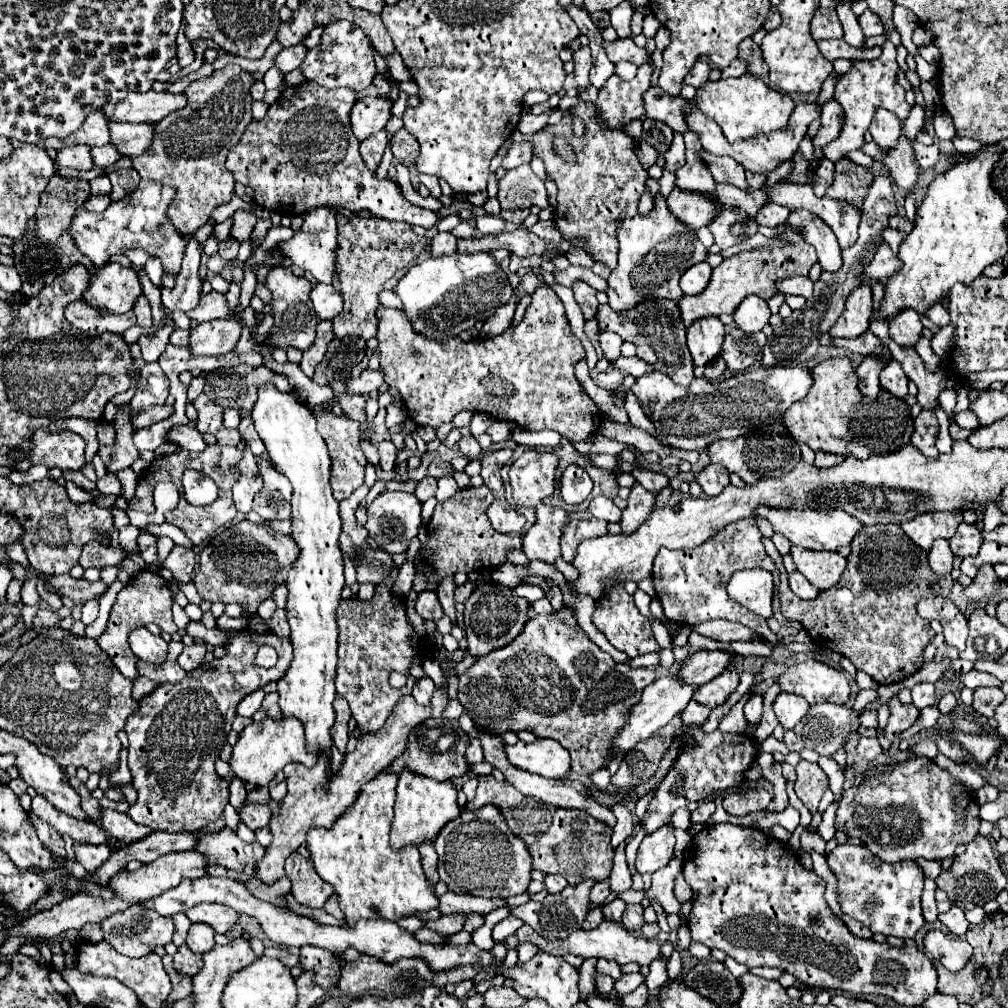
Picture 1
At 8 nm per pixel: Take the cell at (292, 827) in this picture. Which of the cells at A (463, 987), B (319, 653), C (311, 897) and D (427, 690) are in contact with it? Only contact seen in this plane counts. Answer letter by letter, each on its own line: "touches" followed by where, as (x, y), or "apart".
A: apart
B: touches (323, 755)
C: touches (285, 861)
D: touches (422, 704)

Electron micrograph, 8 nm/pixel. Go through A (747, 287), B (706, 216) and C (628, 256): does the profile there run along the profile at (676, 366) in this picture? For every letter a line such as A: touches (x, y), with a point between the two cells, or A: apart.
A: touches (680, 315)
B: apart
C: touches (640, 303)

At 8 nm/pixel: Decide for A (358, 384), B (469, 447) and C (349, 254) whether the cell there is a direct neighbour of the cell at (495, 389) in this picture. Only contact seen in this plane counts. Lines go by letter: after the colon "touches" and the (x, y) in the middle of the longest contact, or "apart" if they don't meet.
A: touches (382, 374)
B: apart
C: touches (377, 321)

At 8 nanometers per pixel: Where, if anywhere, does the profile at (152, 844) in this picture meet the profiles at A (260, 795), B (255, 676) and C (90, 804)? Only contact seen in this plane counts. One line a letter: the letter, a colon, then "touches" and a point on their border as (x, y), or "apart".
A: apart
B: touches (176, 832)
C: apart

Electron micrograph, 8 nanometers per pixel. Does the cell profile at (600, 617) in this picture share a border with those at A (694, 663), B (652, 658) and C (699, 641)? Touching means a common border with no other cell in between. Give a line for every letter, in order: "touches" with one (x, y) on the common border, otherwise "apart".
A: apart
B: touches (643, 653)
C: apart

